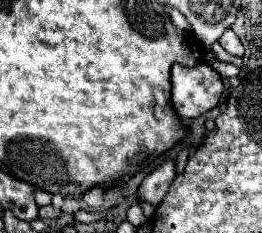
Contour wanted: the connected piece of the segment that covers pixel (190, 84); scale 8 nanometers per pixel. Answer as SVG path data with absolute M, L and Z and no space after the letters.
M200 62L194 68L174 64L170 82L172 82L170 102L174 106L174 112L182 120L192 120L218 106L224 90L220 74L204 62Z

